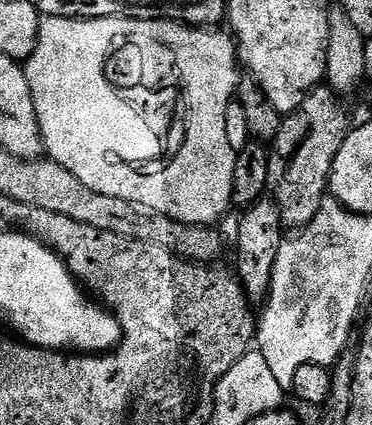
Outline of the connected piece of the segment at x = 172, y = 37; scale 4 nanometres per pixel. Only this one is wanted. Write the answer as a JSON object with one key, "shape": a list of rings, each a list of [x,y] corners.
{"shape":[[[63,16],[45,17],[38,31],[36,46],[32,50],[29,60],[25,61],[24,64],[28,86],[32,90],[32,102],[36,106],[36,118],[40,122],[40,134],[42,135],[42,146],[45,155],[49,159],[56,161],[60,166],[64,166],[64,170],[76,174],[76,178],[80,178],[80,182],[84,182],[84,186],[88,186],[88,190],[92,190],[96,194],[108,194],[112,198],[124,198],[124,202],[140,202],[140,206],[148,206],[148,210],[156,210],[168,218],[179,220],[185,224],[204,224],[210,226],[215,222],[221,221],[232,208],[232,174],[236,174],[236,158],[238,157],[238,153],[232,150],[232,146],[228,146],[228,133],[224,127],[224,114],[228,114],[228,106],[235,99],[238,91],[238,82],[240,79],[238,68],[240,72],[240,61],[235,41],[225,31],[223,31],[224,33],[218,31],[222,30],[196,28],[189,24],[172,20],[129,20],[123,16],[109,16],[108,18],[100,18],[99,20],[69,20]]]}

